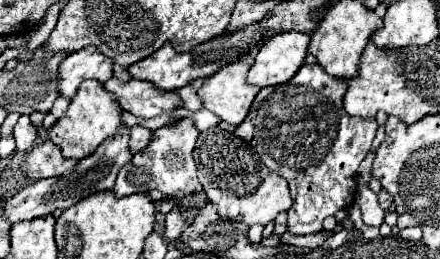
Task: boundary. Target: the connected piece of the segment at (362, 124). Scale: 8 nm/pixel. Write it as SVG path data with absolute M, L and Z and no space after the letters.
M305 64L289 82L263 88L245 122L235 128L235 134L257 150L265 166L289 182L293 206L287 212L287 226L297 236L321 232L327 216L355 200L355 174L371 150L379 124L371 118L349 116L343 108L345 92L345 80L327 74L319 64Z

